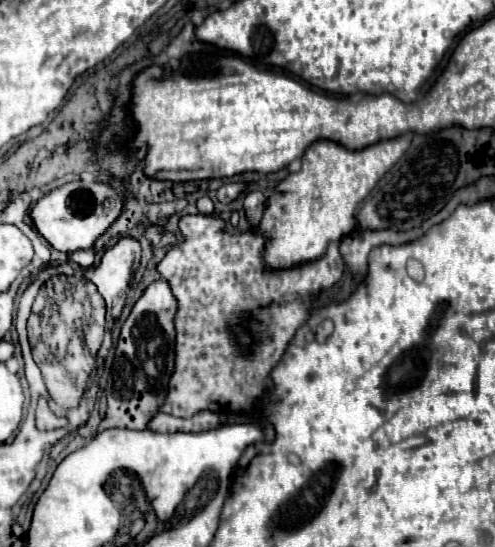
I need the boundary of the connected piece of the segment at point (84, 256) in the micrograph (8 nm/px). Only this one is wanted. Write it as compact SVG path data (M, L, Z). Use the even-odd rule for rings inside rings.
M78 250L69 254L69 260L79 264L83 268L89 268L94 265L95 252L91 250Z

